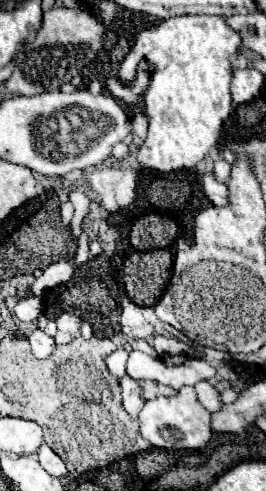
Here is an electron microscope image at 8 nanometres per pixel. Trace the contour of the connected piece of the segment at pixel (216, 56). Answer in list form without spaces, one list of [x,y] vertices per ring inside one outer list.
[[[174,16],[160,22],[156,28],[142,30],[120,64],[118,78],[136,78],[136,66],[142,58],[152,62],[154,70],[150,76],[150,84],[142,96],[146,116],[150,120],[150,130],[146,142],[138,150],[138,162],[144,168],[156,172],[172,172],[186,166],[196,166],[202,162],[208,152],[216,146],[222,124],[232,112],[230,98],[230,80],[232,80],[232,58],[242,50],[242,36],[226,24],[224,16]]]

